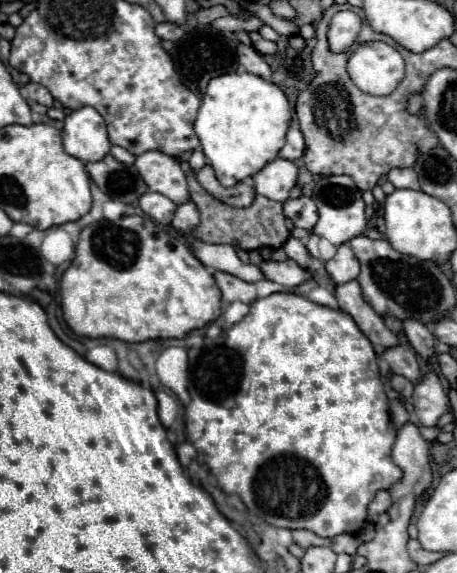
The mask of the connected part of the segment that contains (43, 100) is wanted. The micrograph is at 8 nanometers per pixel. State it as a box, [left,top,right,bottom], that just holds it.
[26,83,54,107]

